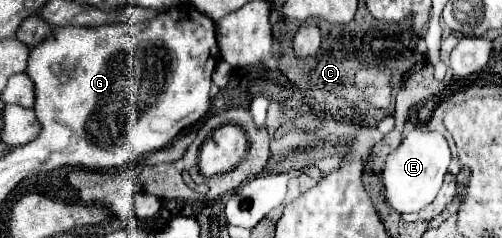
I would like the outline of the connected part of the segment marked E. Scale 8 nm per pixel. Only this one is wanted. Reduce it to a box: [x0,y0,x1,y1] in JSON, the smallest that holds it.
[382,129,452,215]

